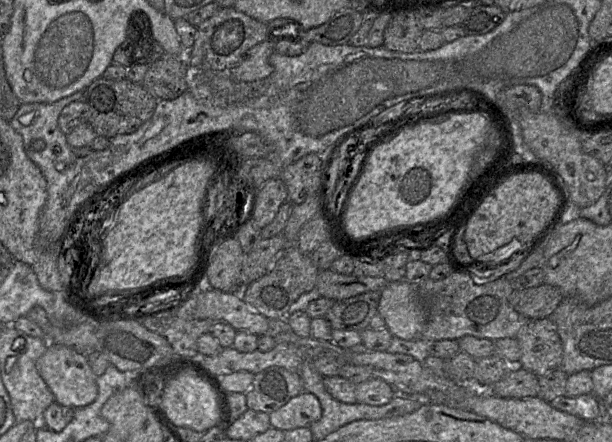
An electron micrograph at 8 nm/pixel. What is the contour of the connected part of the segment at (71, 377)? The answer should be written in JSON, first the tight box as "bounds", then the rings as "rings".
{"bounds":[36,343,98,408],"rings":[[[55,343],[36,361],[36,369],[54,395],[54,401],[70,408],[80,408],[95,401],[98,395],[97,376],[92,372],[85,354]]]}

